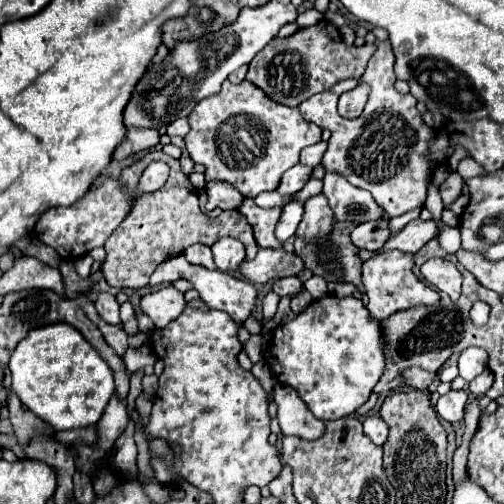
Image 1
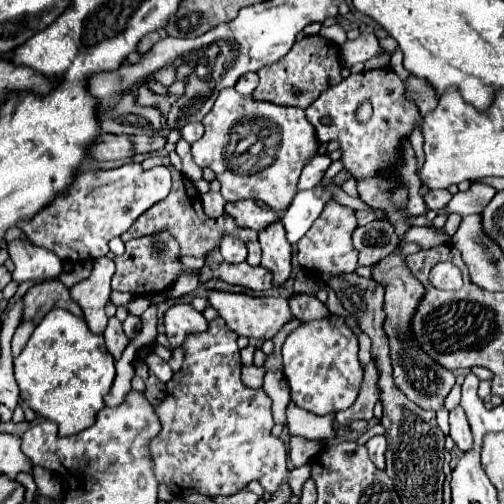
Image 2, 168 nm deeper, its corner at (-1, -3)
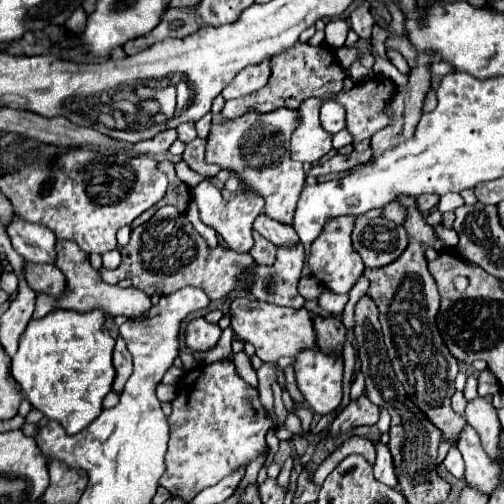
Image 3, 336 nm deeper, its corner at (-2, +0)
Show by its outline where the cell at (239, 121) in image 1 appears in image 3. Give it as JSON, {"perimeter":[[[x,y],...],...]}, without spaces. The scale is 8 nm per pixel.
{"perimeter":[[[280,107],[268,113],[248,109],[236,119],[212,123],[206,141],[206,163],[214,163],[220,169],[226,169],[236,175],[246,195],[262,195],[266,201],[266,215],[280,223],[292,223],[294,207],[306,179],[302,163],[292,161],[290,157],[290,137],[298,125],[298,109]]]}

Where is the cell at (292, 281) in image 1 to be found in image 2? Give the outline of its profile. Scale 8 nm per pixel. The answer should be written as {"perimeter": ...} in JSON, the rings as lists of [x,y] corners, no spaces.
{"perimeter":[[[301,294],[301,296],[293,296],[291,302],[291,312],[295,314],[297,320],[301,322],[313,322],[313,320],[321,320],[321,318],[329,318],[331,312],[327,310],[325,304],[317,302],[315,296],[307,296],[307,294]]]}

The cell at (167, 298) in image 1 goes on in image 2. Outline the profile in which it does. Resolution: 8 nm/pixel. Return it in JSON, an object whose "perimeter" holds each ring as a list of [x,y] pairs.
{"perimeter":[[[175,304],[165,314],[165,334],[173,348],[179,348],[189,334],[207,330],[207,320],[189,304]]]}

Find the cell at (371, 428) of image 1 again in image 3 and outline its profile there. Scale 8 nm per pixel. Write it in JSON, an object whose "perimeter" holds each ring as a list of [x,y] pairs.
{"perimeter":[[[376,443],[376,461],[374,461],[374,477],[390,487],[398,487],[396,475],[394,475],[394,465],[390,451],[384,443]]]}

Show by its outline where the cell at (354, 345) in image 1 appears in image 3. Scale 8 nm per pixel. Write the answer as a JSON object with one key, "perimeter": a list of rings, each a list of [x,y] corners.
{"perimeter":[[[318,347],[302,349],[294,357],[296,385],[316,415],[332,413],[342,401],[344,359],[338,353],[324,353]]]}

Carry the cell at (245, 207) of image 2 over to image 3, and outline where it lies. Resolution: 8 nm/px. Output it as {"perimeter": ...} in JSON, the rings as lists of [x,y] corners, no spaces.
{"perimeter":[[[260,213],[258,217],[256,217],[256,221],[254,221],[254,231],[258,231],[262,237],[266,237],[268,241],[272,241],[274,245],[294,245],[294,243],[298,243],[298,235],[296,235],[296,231],[292,229],[292,225],[284,225],[284,223],[280,223],[280,221],[274,221],[274,219],[270,219],[268,215],[264,215],[264,213]]]}

